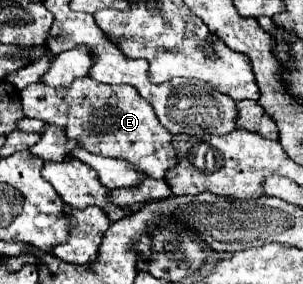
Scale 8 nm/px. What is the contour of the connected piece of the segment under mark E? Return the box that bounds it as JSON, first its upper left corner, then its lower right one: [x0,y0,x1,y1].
[21,77,177,179]

